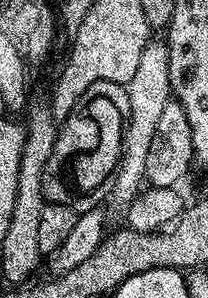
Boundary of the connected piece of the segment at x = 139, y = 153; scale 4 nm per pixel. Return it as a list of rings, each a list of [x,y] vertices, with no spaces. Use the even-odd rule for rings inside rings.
[[[149,42],[142,51],[141,61],[133,78],[126,83],[131,119],[125,125],[123,136],[123,153],[116,172],[110,183],[110,201],[119,211],[125,211],[144,185],[147,152],[154,139],[155,128],[158,127],[159,116],[162,115],[166,103],[172,99],[170,87],[169,53],[165,42]]]

